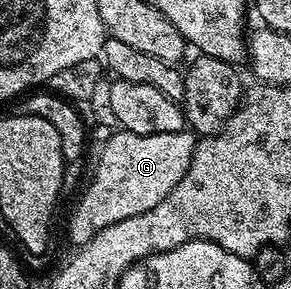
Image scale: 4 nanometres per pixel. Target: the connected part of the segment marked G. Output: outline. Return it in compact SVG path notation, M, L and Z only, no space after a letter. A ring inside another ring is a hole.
M187 128L166 135L134 135L116 131L96 161L92 182L83 186L80 202L68 217L68 237L73 246L84 245L98 235L98 231L114 223L122 223L122 219L130 219L150 211L150 207L158 207L158 203L162 203L162 199L182 183L182 175L188 173L197 140L196 133Z

